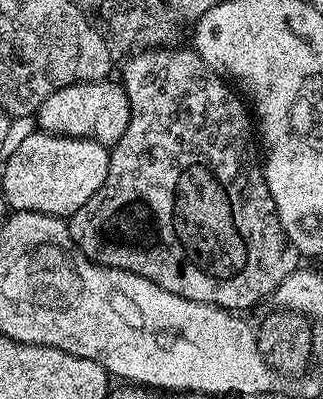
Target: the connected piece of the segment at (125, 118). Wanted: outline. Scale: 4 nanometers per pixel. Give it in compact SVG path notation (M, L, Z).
M119 80L78 83L54 91L54 95L50 95L40 104L34 116L37 126L45 133L90 139L97 141L99 145L111 147L118 143L118 139L122 139L130 123L130 99L126 99L126 91Z

